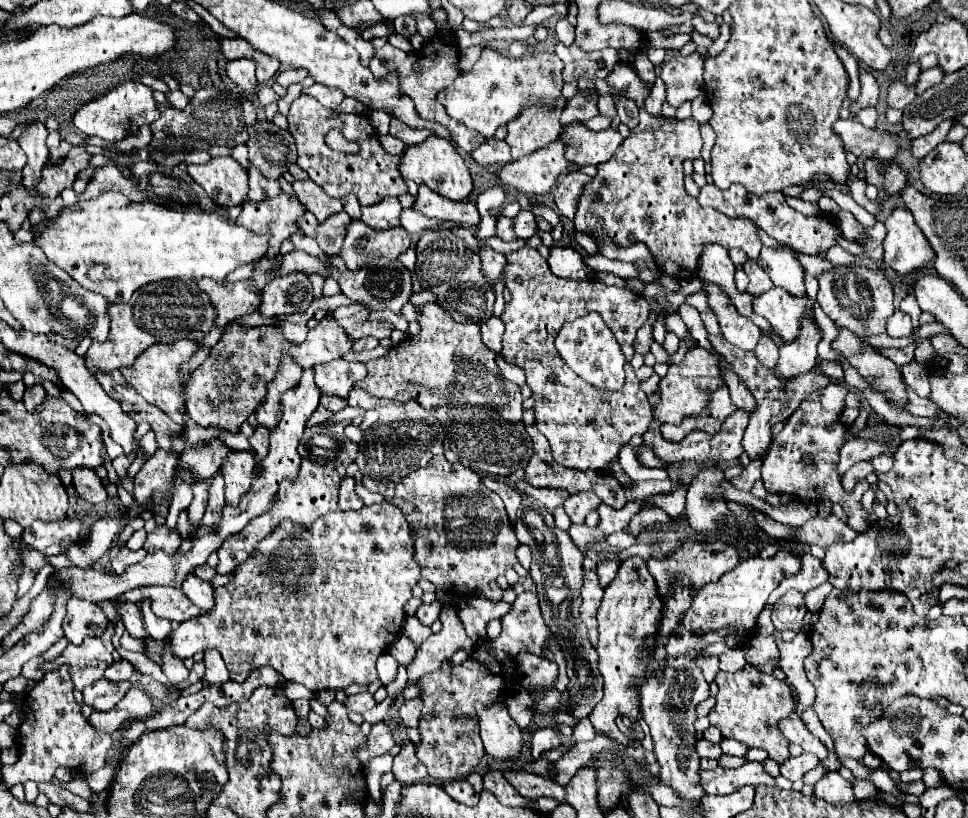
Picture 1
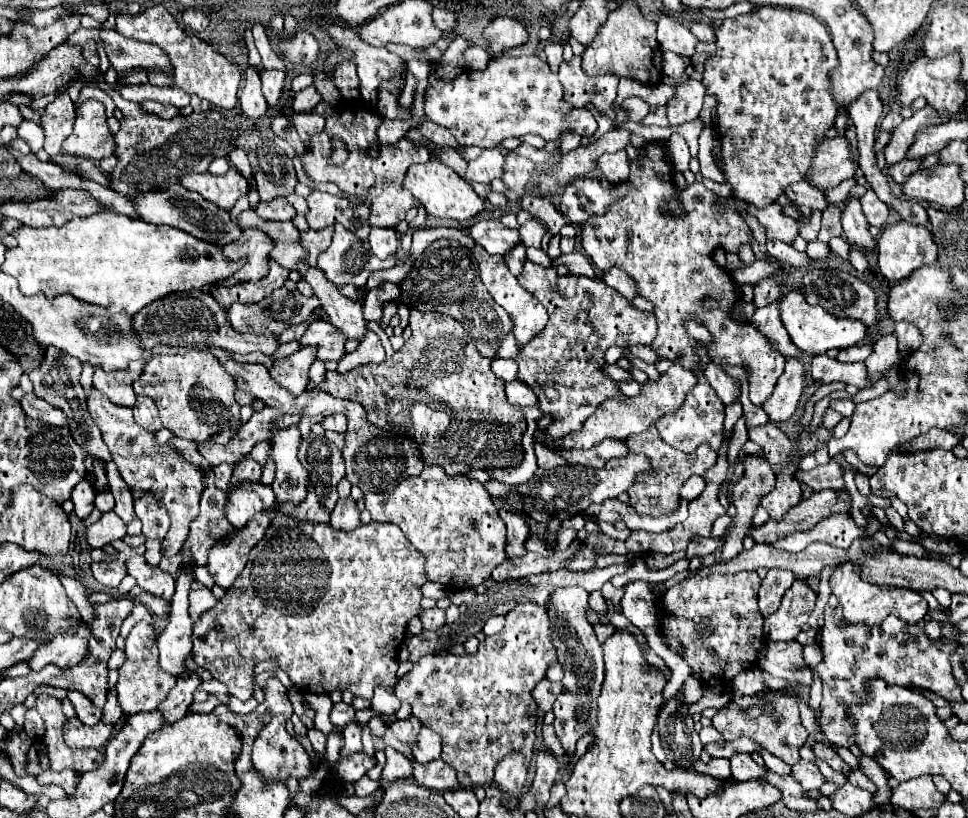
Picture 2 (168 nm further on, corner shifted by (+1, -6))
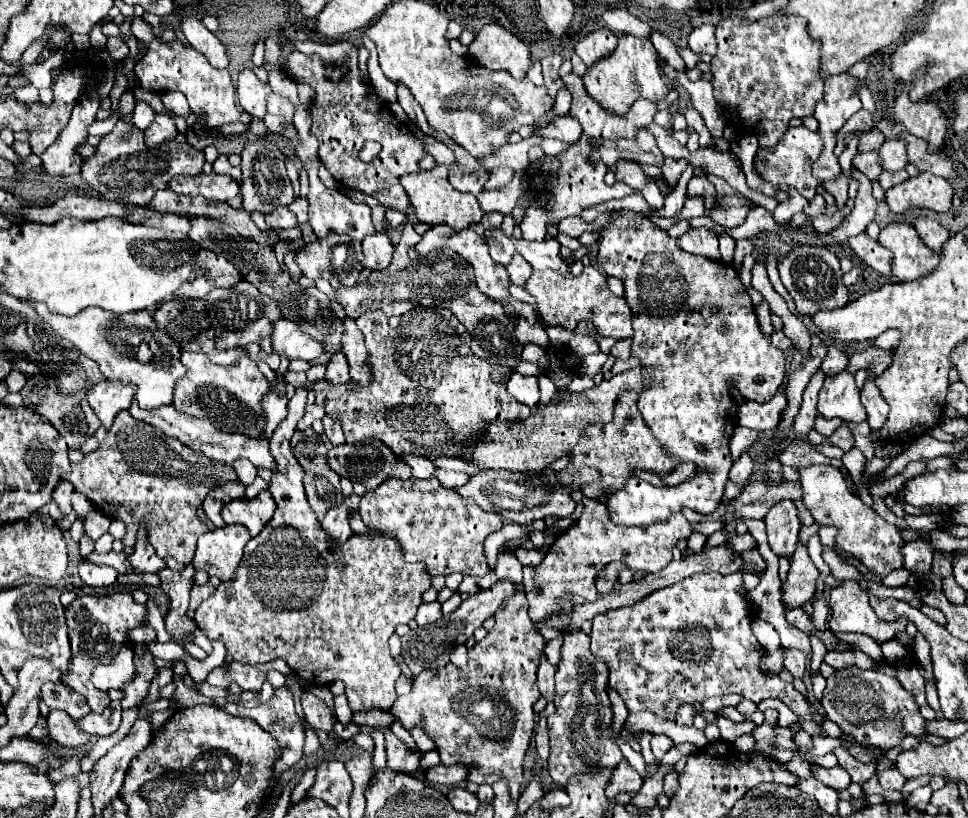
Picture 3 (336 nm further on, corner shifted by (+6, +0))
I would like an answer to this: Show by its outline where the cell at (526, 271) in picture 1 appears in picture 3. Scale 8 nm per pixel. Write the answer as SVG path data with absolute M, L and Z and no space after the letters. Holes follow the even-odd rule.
M588 266L580 276L562 276L554 270L538 272L526 280L524 290L536 298L536 308L540 316L550 326L566 328L574 334L580 322L588 322L598 336L614 336L614 338L632 338L632 310L624 297L615 296L606 286L606 276L602 276L596 268Z

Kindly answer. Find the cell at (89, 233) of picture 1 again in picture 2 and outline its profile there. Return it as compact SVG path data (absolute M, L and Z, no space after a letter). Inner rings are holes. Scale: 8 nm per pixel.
M97 212L87 218L73 218L63 226L51 228L29 228L21 226L11 236L15 236L17 246L7 248L3 272L11 274L19 280L19 290L25 296L35 296L43 292L47 298L55 298L61 294L71 294L77 300L97 304L107 308L109 312L127 312L135 316L143 306L151 304L173 292L185 290L201 290L211 286L213 282L225 280L235 272L235 262L227 262L221 258L221 248L211 246L207 242L199 242L181 230L171 226L147 224L143 220L131 220L127 216L119 216L113 212Z

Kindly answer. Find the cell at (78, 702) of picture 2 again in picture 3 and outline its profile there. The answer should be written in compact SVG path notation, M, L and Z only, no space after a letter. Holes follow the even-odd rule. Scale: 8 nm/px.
M46 682L42 686L42 700L50 708L60 708L60 710L68 712L74 720L82 720L90 712L90 706L86 704L86 700L62 682Z

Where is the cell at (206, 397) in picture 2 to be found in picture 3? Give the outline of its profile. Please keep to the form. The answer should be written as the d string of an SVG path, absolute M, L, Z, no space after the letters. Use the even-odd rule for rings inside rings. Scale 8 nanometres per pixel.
M182 350L182 364L186 364L186 376L178 380L174 386L174 408L178 412L190 414L200 420L208 420L220 430L244 434L250 438L256 438L262 434L264 428L264 416L260 408L260 398L270 390L268 380L258 370L256 362L250 358L244 358L230 368L212 364L206 354L198 352L186 352Z

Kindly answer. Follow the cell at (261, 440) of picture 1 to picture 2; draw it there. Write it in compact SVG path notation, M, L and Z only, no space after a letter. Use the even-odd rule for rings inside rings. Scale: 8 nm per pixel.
M247 456L247 458L243 458L243 462L239 462L235 466L235 472L233 472L231 480L229 480L229 488L231 486L241 486L241 482L243 484L257 482L259 478L261 478L261 466L251 456Z

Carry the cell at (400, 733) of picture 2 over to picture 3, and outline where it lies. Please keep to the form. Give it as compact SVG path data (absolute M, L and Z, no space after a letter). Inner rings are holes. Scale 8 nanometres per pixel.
M390 728L384 730L386 736L386 758L388 758L388 768L394 772L406 772L414 774L420 770L418 764L418 754L410 750Z

